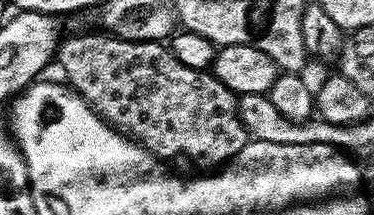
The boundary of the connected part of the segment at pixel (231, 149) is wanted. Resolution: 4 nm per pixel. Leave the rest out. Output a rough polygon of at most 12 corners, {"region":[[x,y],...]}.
{"region":[[63,37],[65,81],[155,159],[218,168],[239,95],[162,42]]}

